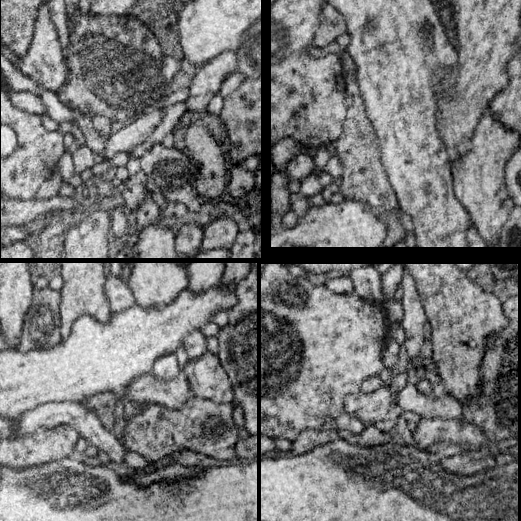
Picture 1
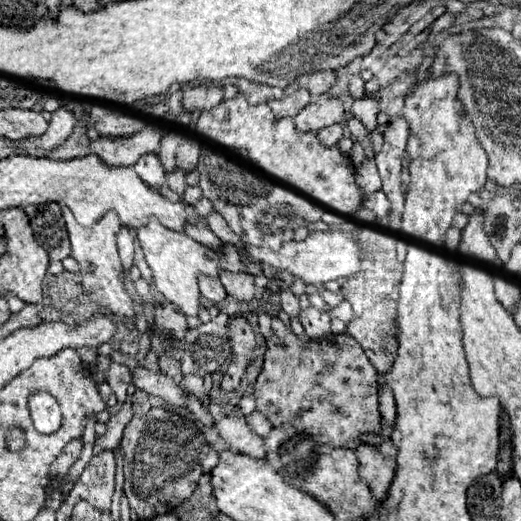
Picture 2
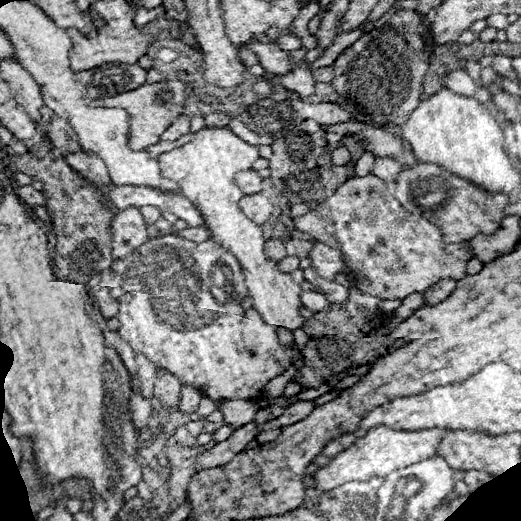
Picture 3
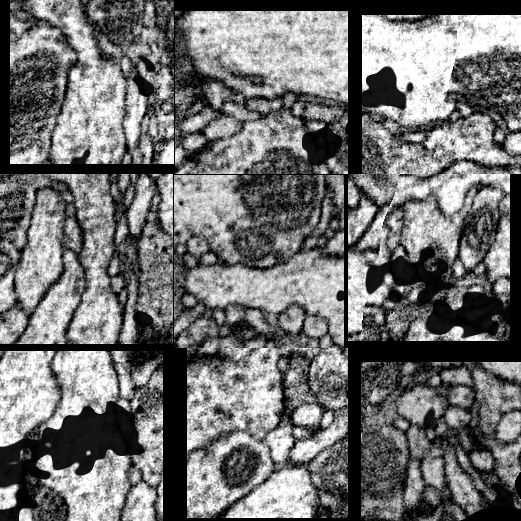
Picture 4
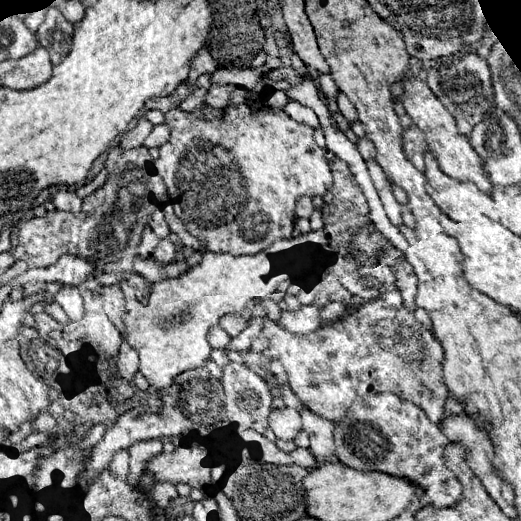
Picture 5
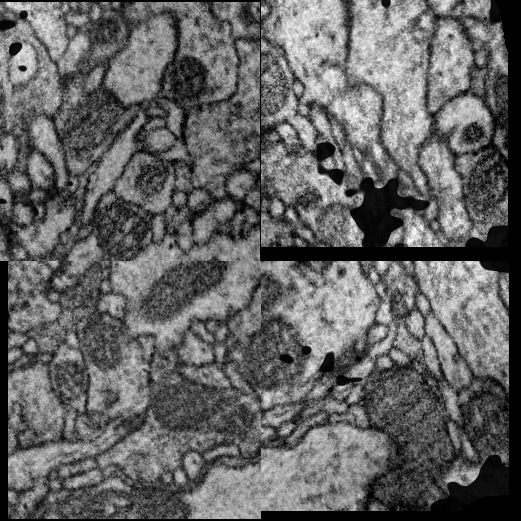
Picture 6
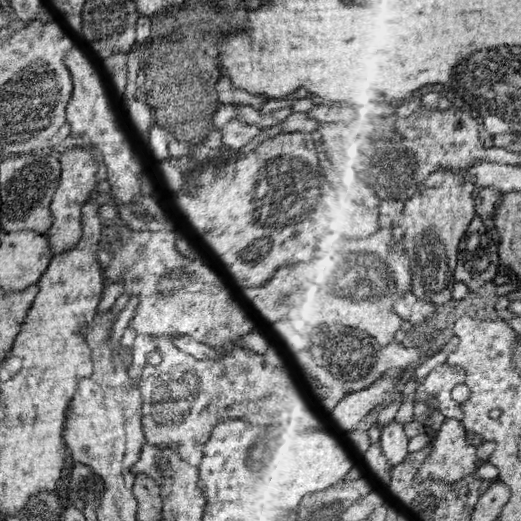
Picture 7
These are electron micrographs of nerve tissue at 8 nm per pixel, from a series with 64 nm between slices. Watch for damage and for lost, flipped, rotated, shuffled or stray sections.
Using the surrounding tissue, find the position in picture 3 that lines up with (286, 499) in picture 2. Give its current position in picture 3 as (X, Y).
(471, 166)

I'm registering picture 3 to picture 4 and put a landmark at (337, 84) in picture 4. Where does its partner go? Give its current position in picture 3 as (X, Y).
(72, 296)

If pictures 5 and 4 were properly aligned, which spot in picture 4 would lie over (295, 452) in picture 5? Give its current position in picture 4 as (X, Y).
(313, 443)

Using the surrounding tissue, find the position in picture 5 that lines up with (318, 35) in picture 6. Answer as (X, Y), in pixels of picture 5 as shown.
(481, 324)

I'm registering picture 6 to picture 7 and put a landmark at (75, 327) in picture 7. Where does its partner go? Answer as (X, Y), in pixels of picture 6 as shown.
(376, 99)

